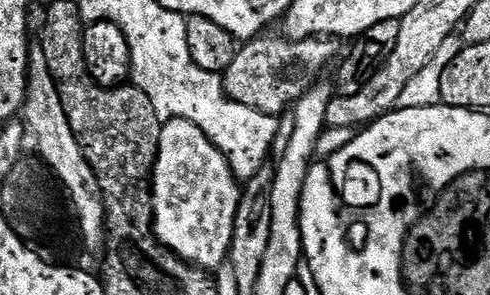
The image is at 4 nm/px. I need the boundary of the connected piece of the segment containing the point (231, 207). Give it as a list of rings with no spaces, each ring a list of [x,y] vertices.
[[[167,119],[162,124],[158,156],[154,162],[152,176],[152,202],[154,204],[154,236],[163,243],[173,255],[179,255],[187,263],[201,267],[204,271],[217,272],[227,262],[230,242],[236,221],[236,209],[240,205],[242,187],[232,173],[229,161],[216,145],[192,121]]]

